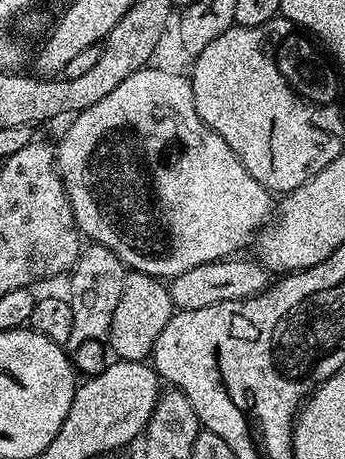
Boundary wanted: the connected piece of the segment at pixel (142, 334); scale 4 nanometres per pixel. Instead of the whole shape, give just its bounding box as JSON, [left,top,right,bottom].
[107,271,173,361]

